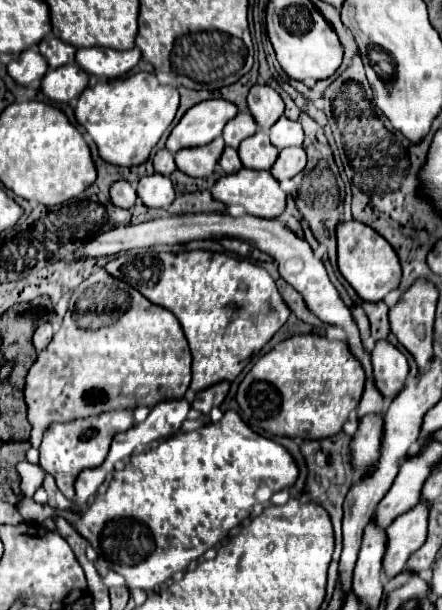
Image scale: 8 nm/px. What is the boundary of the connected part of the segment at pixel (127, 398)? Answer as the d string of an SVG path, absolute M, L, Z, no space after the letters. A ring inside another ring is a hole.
M124 288L120 290L120 294L108 290L108 294L110 296L104 302L114 302L122 318L118 318L118 322L110 322L110 326L98 326L98 330L82 330L82 326L74 326L74 314L66 314L62 328L54 334L52 342L38 354L38 360L32 364L26 376L24 398L28 404L28 420L32 424L28 442L34 448L39 448L42 432L52 422L70 422L114 408L152 408L162 400L182 398L188 390L192 378L192 354L180 344L184 342L184 332L176 316L170 310L152 304L134 288Z

